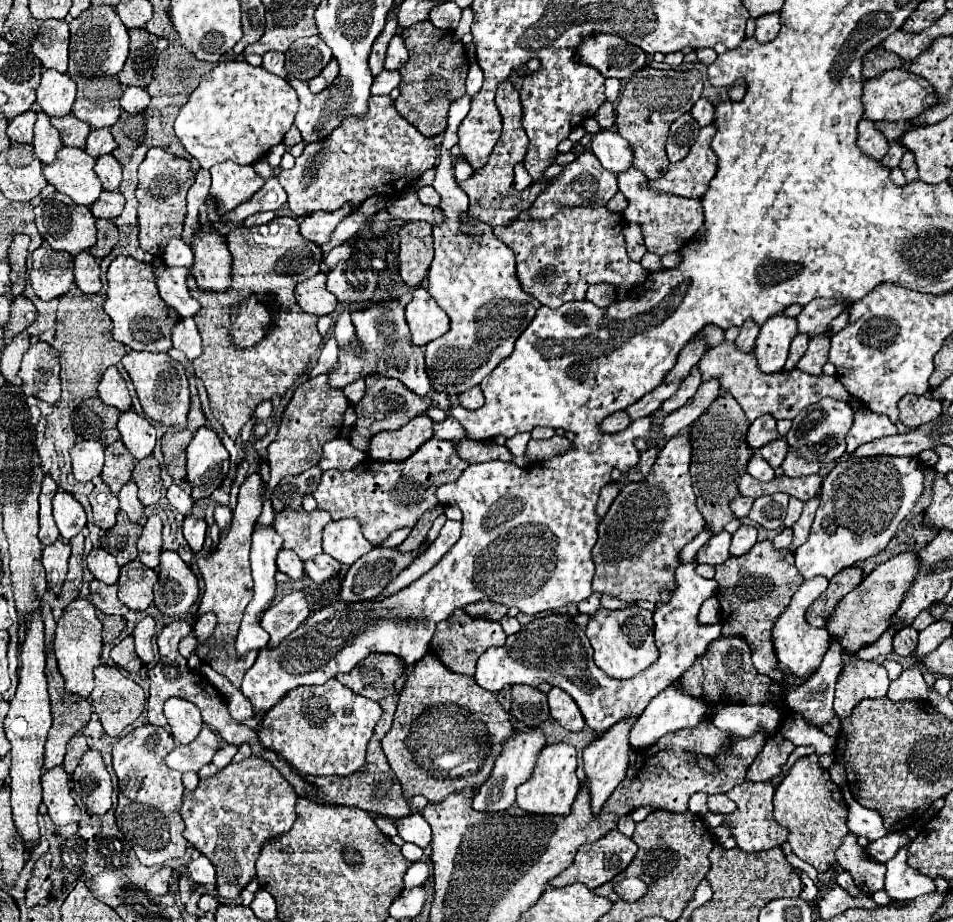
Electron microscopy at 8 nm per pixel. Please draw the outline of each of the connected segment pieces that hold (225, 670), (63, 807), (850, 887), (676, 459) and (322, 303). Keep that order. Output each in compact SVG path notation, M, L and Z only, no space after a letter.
M250 474L244 480L244 484L240 486L238 504L234 508L230 530L226 534L220 534L218 546L208 556L198 558L198 568L200 568L200 574L204 580L204 594L202 594L196 616L202 616L206 612L216 614L218 624L216 624L212 636L204 644L198 644L196 634L192 630L186 638L182 638L182 642L178 646L178 652L184 658L190 658L192 654L196 654L204 664L212 666L218 674L226 676L234 688L240 688L246 670L250 670L254 666L254 660L258 658L258 652L248 652L246 656L238 656L236 648L234 648L234 640L236 640L236 634L238 634L238 628L242 622L242 612L246 610L250 596L254 594L248 554L250 554L250 534L262 512L262 502L260 502L260 494L258 494L260 488L262 488L262 478L258 474Z
M60 766L42 774L42 788L44 804L54 824L74 824L80 820L80 808L70 796L68 774Z
M842 870L840 874L838 874L838 878L836 878L836 882L850 894L850 896L854 896L854 898L858 898L858 894L860 894L860 890L858 890L858 886L854 884L854 880L852 880L852 876L850 876L850 872L846 872L846 870Z
M678 436L670 438L666 446L660 450L658 460L652 468L652 472L642 482L628 482L620 488L620 494L612 502L612 508L608 514L600 520L598 526L598 542L592 550L592 558L596 564L596 576L592 580L592 590L600 594L616 596L622 602L636 602L636 600L648 600L652 604L666 604L670 600L670 592L676 588L674 572L682 564L680 550L694 540L698 532L704 528L704 518L696 508L696 494L692 490L690 480L690 436Z
M324 272L316 274L310 280L296 284L294 296L296 296L296 304L304 312L316 314L316 316L332 314L336 310L336 304L338 304L338 300L334 300L334 294L330 294L326 290L326 274Z

